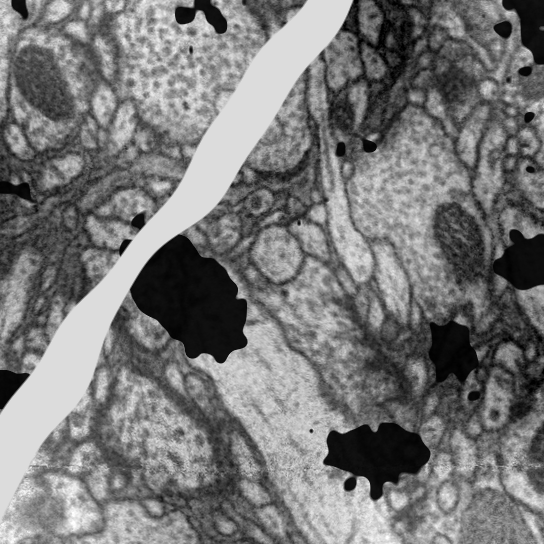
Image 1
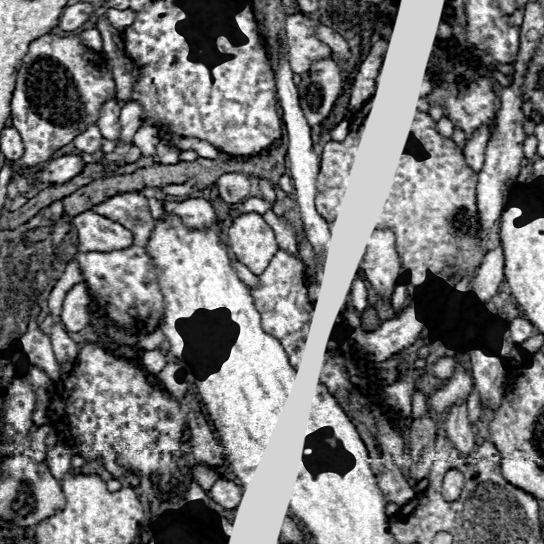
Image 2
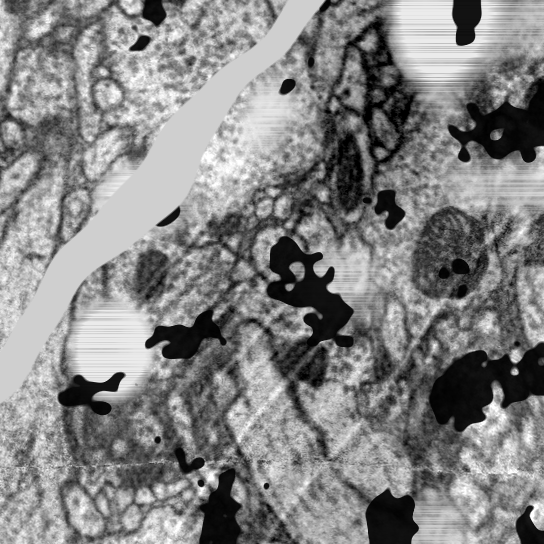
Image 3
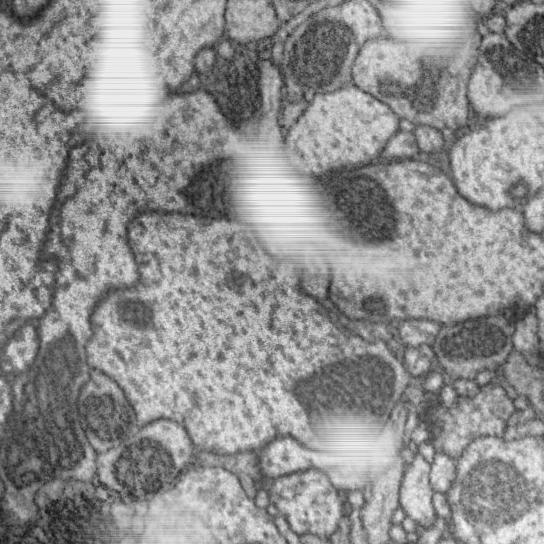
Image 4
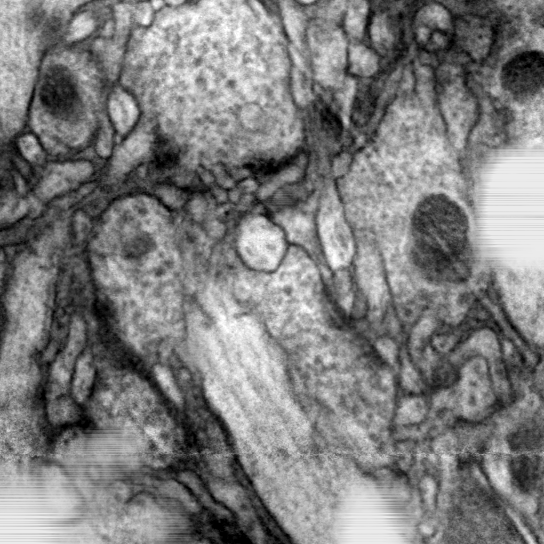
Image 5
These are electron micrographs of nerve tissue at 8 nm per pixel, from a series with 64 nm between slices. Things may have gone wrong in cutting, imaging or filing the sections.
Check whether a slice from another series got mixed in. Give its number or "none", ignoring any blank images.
4

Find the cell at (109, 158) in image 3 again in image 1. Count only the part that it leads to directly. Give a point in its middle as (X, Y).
(123, 131)

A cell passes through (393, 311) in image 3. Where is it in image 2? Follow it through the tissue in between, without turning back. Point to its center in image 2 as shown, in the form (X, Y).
(381, 263)

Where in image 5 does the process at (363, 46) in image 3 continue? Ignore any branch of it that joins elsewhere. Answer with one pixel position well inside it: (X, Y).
(358, 15)

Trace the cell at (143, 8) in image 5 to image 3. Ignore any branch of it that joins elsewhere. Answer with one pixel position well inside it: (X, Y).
(130, 1)

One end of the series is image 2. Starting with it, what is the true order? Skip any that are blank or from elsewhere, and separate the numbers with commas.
2, 1, 5, 3

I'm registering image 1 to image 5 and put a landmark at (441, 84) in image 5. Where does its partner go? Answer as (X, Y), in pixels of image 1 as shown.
(453, 91)

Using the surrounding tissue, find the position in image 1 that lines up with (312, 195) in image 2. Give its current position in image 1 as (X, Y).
(339, 207)

